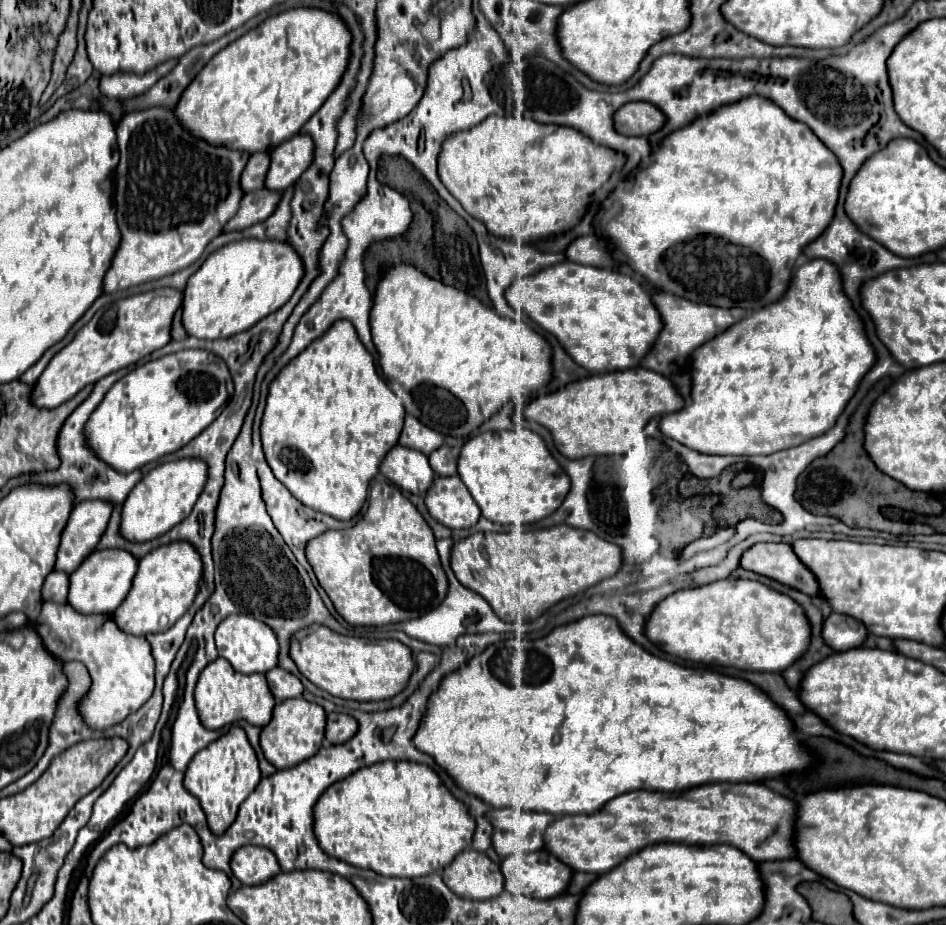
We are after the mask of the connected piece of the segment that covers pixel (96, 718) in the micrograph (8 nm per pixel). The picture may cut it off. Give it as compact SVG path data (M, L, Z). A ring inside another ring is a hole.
M44 602L42 612L36 620L36 632L42 636L46 648L60 656L60 660L70 662L78 660L82 662L90 676L92 676L92 688L86 694L86 698L80 702L80 712L84 716L84 722L96 730L106 730L118 722L122 722L128 714L136 712L154 692L154 656L148 640L144 636L132 636L118 628L114 616L110 614L80 614L70 604L56 604L56 602Z

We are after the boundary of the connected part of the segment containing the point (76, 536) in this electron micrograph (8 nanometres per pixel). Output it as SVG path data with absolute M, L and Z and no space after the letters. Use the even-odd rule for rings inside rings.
M88 500L84 504L76 504L62 532L56 570L70 574L92 550L96 550L112 516L112 508L114 506L104 500Z

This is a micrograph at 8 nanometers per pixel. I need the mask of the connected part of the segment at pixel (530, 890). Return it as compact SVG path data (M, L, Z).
M538 850L522 856L506 856L500 864L502 874L506 878L506 890L510 894L524 894L530 898L550 900L566 892L570 880L572 880L572 868L568 868L564 862L560 862L556 856L552 856L548 850Z

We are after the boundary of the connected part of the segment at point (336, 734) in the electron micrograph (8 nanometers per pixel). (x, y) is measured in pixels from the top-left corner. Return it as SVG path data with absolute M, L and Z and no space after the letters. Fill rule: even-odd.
M328 714L326 724L326 740L332 744L342 744L344 740L350 740L356 734L356 720L348 714Z

